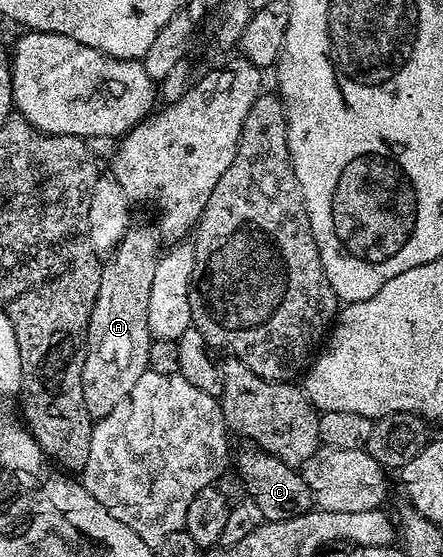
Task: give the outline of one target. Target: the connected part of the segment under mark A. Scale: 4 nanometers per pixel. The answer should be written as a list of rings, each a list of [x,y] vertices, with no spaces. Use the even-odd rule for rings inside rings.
[[[132,225],[103,266],[97,300],[87,325],[87,355],[81,372],[85,408],[93,420],[109,416],[148,370],[153,341],[149,328],[149,292],[159,263],[159,242],[161,235],[154,225]]]

